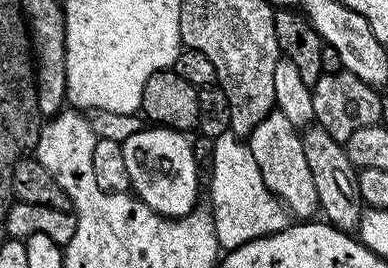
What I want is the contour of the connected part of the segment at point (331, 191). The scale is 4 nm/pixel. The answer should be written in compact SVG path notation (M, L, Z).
M315 123L307 126L300 133L302 151L306 154L306 163L314 179L314 188L318 190L319 212L327 224L341 229L344 233L355 234L360 228L360 216L365 211L365 204L360 199L357 170L350 163L347 148L330 131Z

